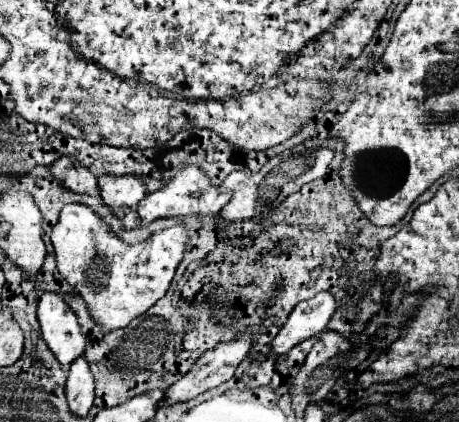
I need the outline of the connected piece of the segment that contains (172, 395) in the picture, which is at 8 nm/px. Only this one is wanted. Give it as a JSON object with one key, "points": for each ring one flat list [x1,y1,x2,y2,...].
{"points":[[249,328,245,334,237,336,235,342,219,344,215,350,205,352,179,382,175,382,173,386,169,386,165,390,165,402,161,406,171,406,171,404,177,404,177,402,187,402,187,400,191,400,191,398,195,398,195,396,211,390,211,388,217,388,219,384,227,382,229,378,233,378,237,366,245,360,247,352,251,350,251,342,253,342,253,334,251,334,251,328]]}

